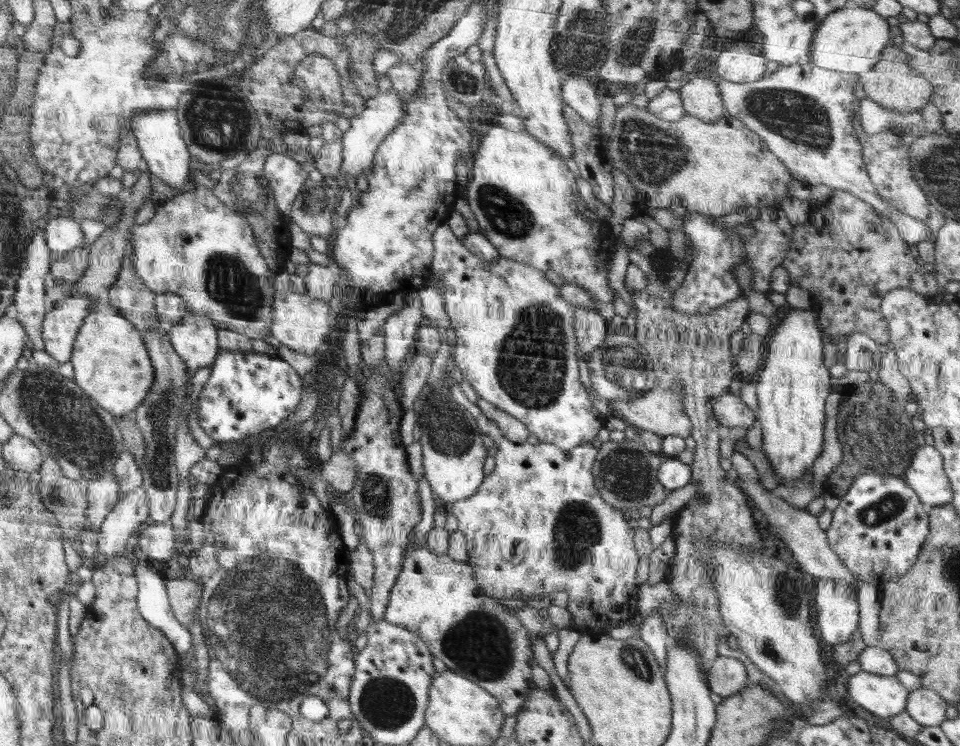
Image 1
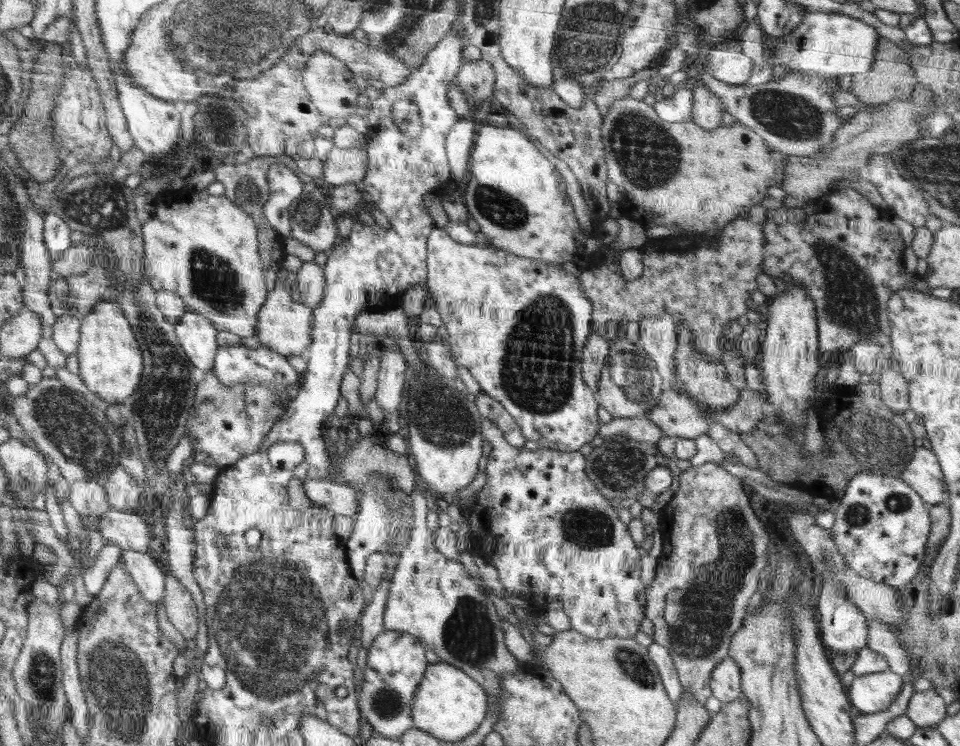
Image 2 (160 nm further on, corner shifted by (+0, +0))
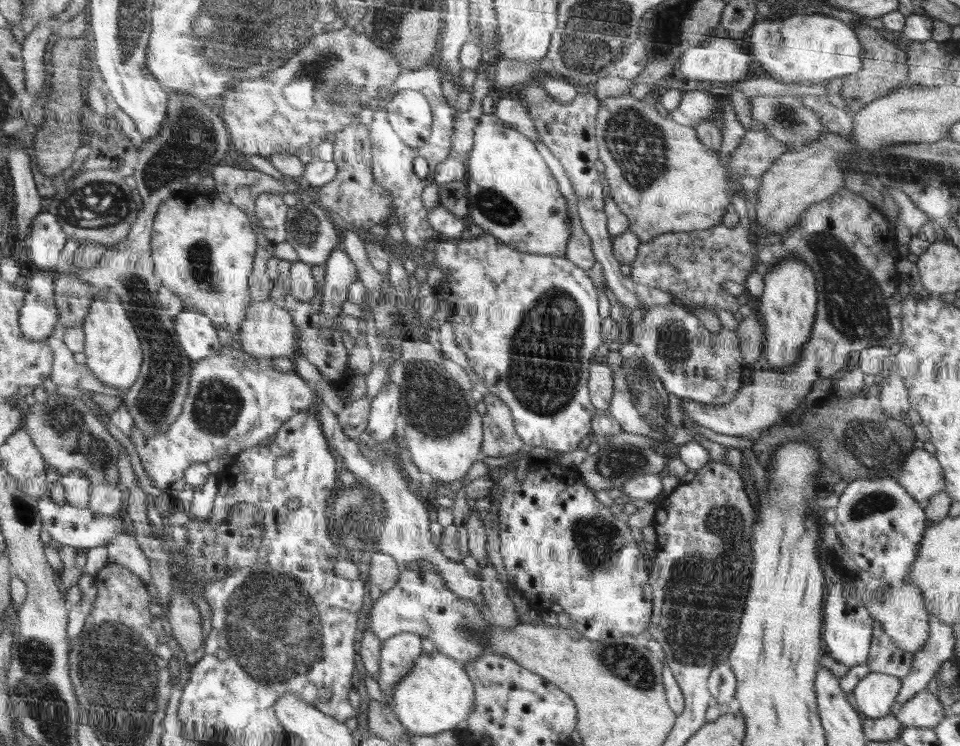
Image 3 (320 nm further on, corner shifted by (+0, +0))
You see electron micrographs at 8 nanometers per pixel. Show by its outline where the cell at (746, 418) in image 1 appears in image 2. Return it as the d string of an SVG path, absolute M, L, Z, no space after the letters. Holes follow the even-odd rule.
M675 327L675 335L677 345L673 358L673 373L682 382L684 390L716 411L726 411L736 405L738 390L728 382L722 363L711 361L698 352L693 344L693 333L688 327Z

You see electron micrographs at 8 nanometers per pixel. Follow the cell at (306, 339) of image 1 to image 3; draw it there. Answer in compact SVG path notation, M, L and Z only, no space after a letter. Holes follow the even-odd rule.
M255 302L248 309L247 318L237 332L236 338L240 340L240 348L250 356L264 359L287 356L296 352L297 327L291 313L285 308L278 308L272 302Z

